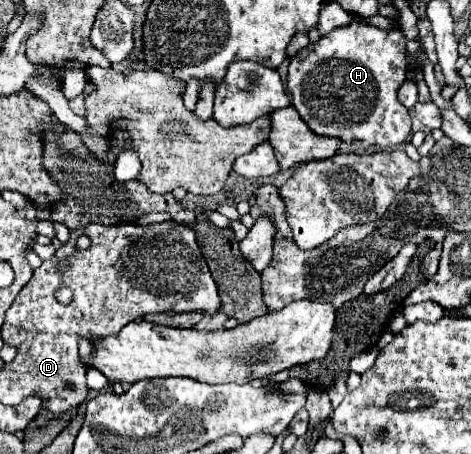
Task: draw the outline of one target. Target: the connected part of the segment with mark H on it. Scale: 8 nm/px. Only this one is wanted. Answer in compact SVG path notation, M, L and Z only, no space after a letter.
M354 22L346 28L332 30L328 36L322 36L316 44L308 44L296 58L292 58L286 84L292 106L314 134L362 144L364 150L388 148L402 144L412 132L412 118L398 100L398 88L406 80L406 68L406 38L402 30L380 30L376 26Z

